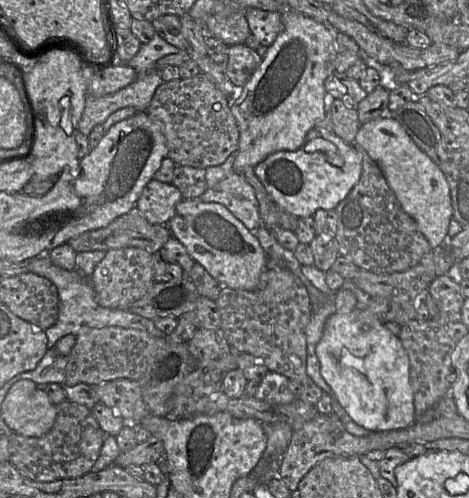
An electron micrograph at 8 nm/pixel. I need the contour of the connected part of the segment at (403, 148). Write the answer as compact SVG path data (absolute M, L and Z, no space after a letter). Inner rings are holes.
M389 113L361 124L354 145L363 149L377 164L401 207L416 222L432 249L444 244L453 216L448 182L439 167L415 145L401 124Z

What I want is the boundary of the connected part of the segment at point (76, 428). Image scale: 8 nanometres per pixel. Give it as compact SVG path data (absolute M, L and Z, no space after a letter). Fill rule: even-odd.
M65 400L57 404L55 409L55 423L48 433L42 437L25 437L13 433L9 441L9 461L11 464L21 474L37 482L78 478L89 473L100 455L101 448L107 436L93 416L92 410L86 406Z

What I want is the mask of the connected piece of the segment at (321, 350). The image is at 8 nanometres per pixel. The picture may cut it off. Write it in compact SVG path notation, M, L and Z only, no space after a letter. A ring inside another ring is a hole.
M366 308L330 315L316 355L322 377L353 422L371 432L405 429L416 422L407 353L400 339Z

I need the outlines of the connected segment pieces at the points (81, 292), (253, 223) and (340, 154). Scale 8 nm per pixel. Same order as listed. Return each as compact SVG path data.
M41 255L19 262L25 265L29 272L33 272L50 280L57 288L59 294L59 312L54 325L47 328L44 332L48 340L48 349L54 348L57 342L66 335L77 335L84 327L104 328L104 327L123 327L138 329L147 332L151 336L160 337L165 335L160 331L151 319L144 318L128 310L111 309L101 306L96 298L95 291L80 271L65 270L54 265L47 257Z
M233 153L221 165L205 169L207 189L199 200L222 204L250 231L256 232L263 225L259 202L252 185L234 170L235 156Z
M314 128L298 150L274 152L258 163L254 172L278 208L296 217L313 217L318 209L335 209L349 194L361 177L362 159L353 144Z

